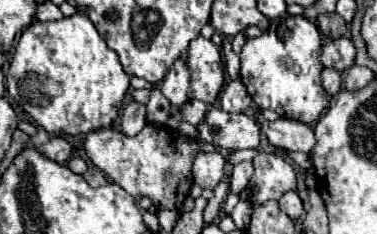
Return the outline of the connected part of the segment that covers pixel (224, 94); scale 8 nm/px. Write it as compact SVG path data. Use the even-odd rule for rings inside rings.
M229 81L223 91L221 91L221 107L227 107L227 111L239 113L241 109L237 107L249 107L251 97L247 95L247 89L243 87L241 81Z

